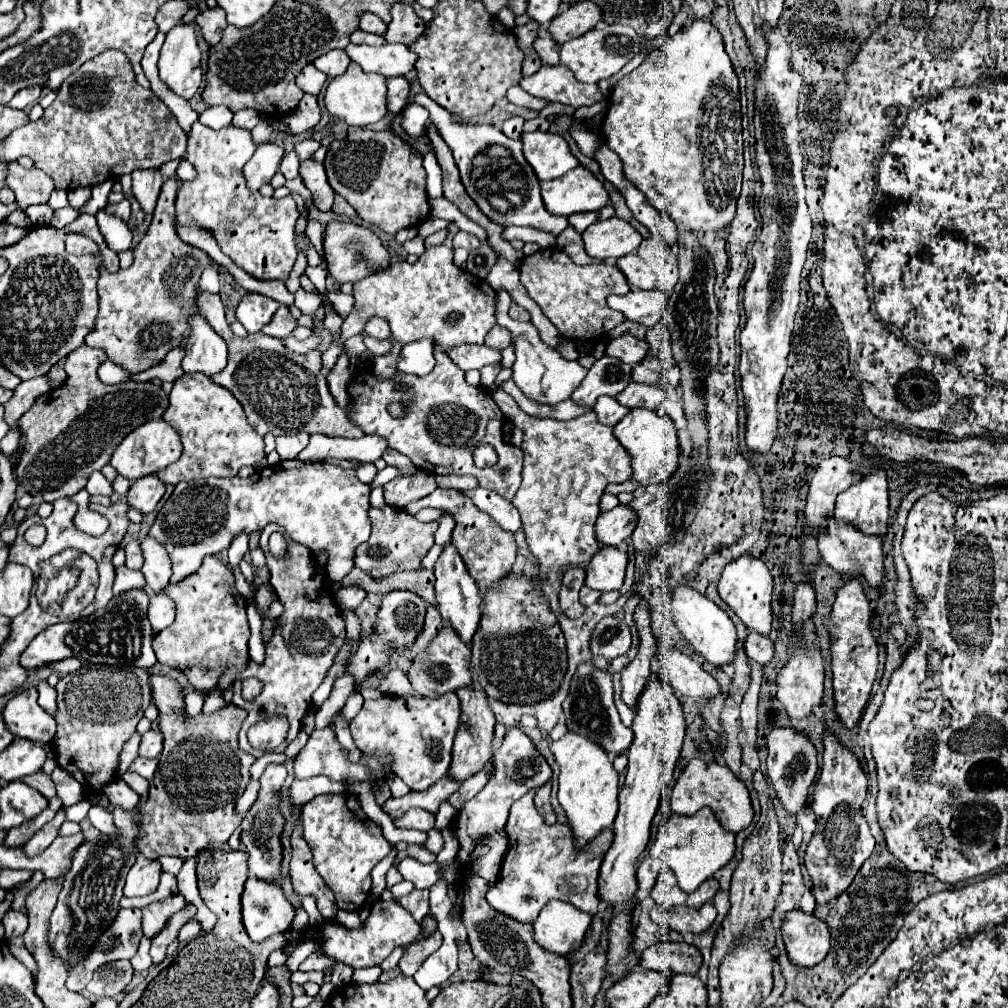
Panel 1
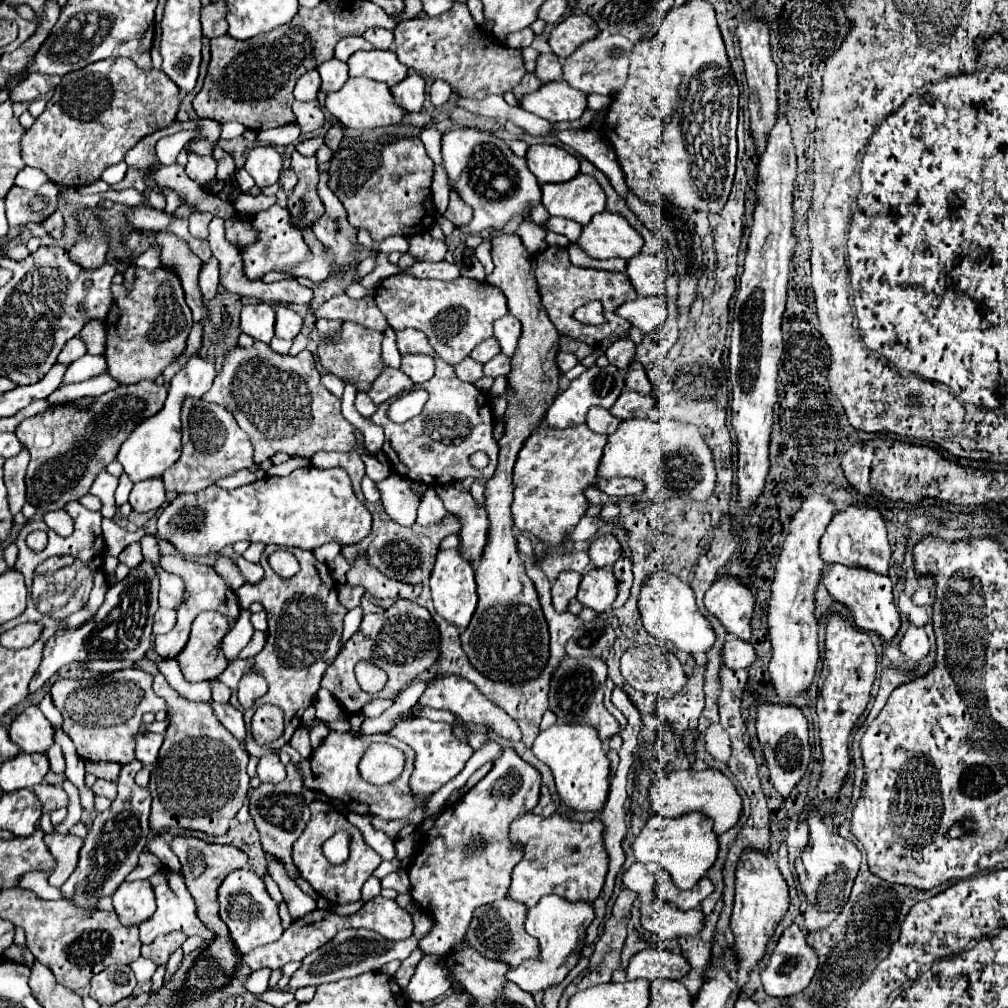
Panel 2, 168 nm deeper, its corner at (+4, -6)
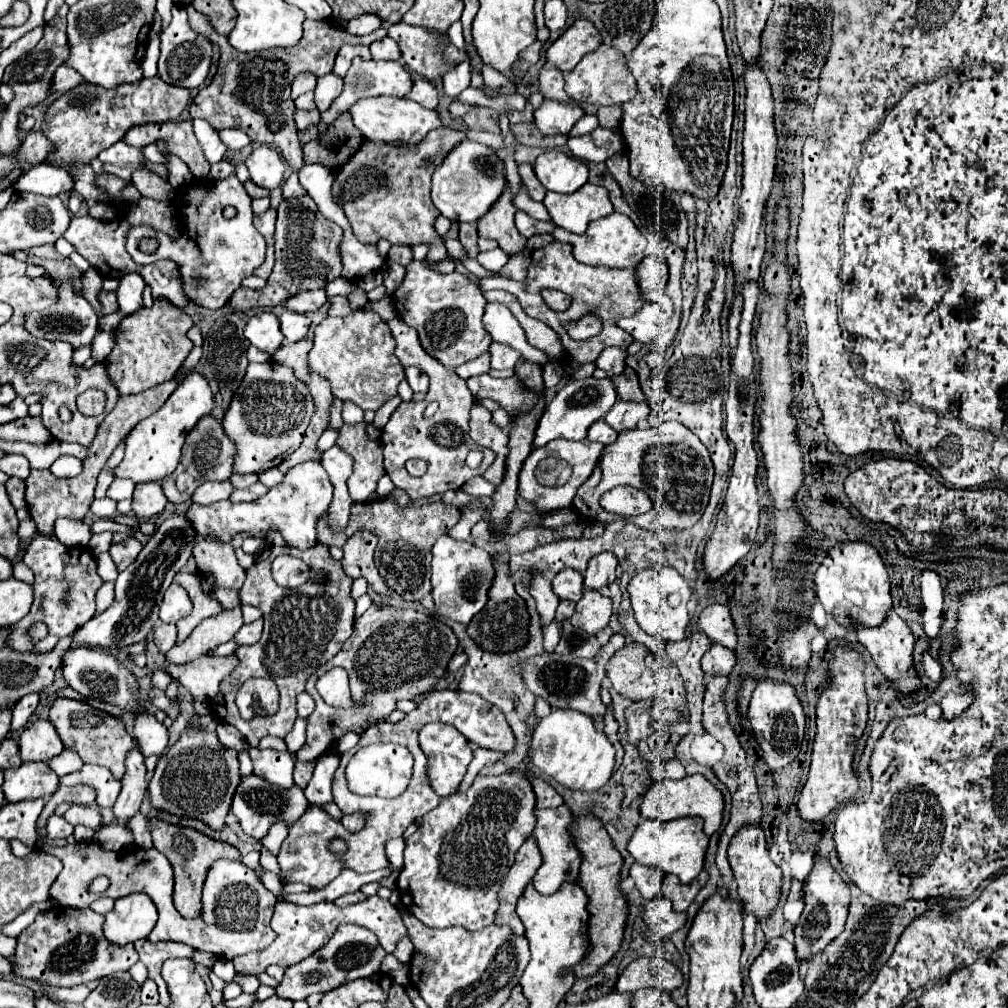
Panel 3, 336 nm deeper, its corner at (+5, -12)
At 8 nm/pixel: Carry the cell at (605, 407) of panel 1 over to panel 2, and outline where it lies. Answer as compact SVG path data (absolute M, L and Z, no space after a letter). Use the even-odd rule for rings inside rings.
M592 408L592 410L588 412L586 424L588 424L588 428L590 428L590 430L594 430L594 432L610 436L610 434L614 434L614 432L616 432L616 428L618 428L620 420L618 420L618 418L614 418L606 408Z

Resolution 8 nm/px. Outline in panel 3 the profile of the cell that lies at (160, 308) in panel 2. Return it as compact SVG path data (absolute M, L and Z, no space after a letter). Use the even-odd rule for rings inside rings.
M155 298L151 308L141 308L125 316L115 330L115 346L105 358L107 374L119 394L139 394L171 380L193 348L191 340L185 336L191 326L191 318L181 308L161 298Z

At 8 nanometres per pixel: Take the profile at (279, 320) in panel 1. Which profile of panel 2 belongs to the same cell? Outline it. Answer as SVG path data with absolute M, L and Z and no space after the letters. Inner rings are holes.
M286 306L276 308L276 336L278 338L286 338L286 340L296 338L300 334L302 322L304 322L302 316L294 312L292 308L286 308Z

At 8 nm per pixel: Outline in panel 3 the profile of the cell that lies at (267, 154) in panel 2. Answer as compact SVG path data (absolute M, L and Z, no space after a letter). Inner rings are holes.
M259 146L251 152L251 156L247 158L245 166L249 168L251 180L267 190L273 190L279 186L279 182L283 180L283 172L285 172L285 164L279 158L279 154L269 148L269 146Z

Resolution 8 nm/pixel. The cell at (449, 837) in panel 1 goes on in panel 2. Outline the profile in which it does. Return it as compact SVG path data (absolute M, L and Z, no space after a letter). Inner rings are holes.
M424 956L418 963L416 974L412 976L408 988L404 990L410 1002L432 1002L450 988L450 980L446 978L446 974L442 974L438 958L442 956Z

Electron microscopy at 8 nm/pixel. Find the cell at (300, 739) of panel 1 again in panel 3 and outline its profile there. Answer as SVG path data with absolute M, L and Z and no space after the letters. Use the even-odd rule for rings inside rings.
M265 736L265 738L259 742L257 748L259 748L259 750L267 750L267 748L271 748L271 750L277 750L277 752L287 750L285 742L283 742L281 738L273 738L273 736Z

